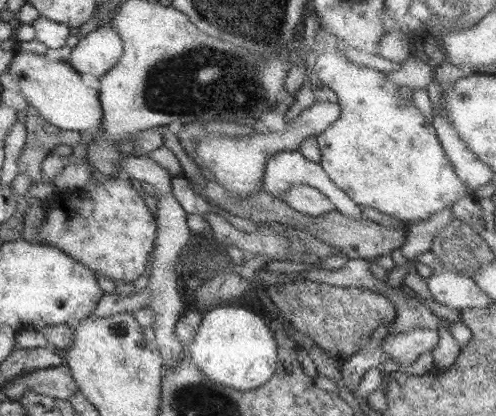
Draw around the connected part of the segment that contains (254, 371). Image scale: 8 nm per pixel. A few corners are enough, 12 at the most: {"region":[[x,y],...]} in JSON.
{"region":[[203,311],[186,354],[239,391],[274,372],[274,333],[254,312]]}

